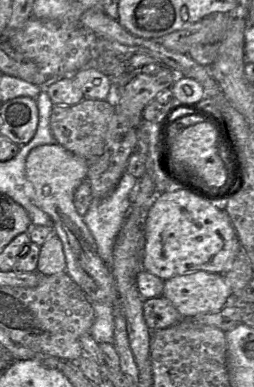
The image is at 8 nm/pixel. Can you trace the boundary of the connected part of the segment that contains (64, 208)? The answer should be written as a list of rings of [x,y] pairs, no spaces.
[[[59,144],[41,145],[32,149],[25,161],[25,173],[31,185],[31,198],[36,206],[50,216],[54,233],[63,244],[66,272],[91,301],[116,306],[118,292],[111,269],[100,258],[95,240],[83,217],[74,206],[74,194],[87,178],[87,160]]]

